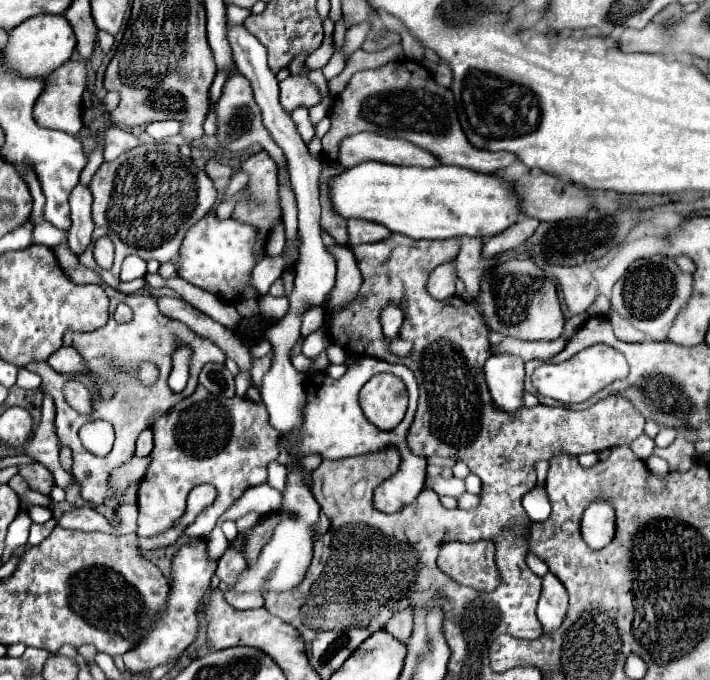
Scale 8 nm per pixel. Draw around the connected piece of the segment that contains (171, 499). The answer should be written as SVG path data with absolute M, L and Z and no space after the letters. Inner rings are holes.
M197 385L195 393L185 397L181 403L173 405L165 415L157 417L151 425L155 447L151 451L151 463L147 473L139 485L137 505L139 505L139 521L137 535L139 537L157 537L169 531L175 521L185 513L185 501L193 487L209 483L217 489L219 515L225 513L249 487L261 485L267 481L267 465L279 455L279 433L269 423L269 415L263 403L255 403L245 397L217 397L211 395L205 387Z

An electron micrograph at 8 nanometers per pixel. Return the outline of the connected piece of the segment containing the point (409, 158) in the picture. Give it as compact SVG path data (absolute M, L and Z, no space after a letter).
M357 133L345 137L339 143L337 163L347 169L361 161L379 161L389 165L415 165L415 167L435 167L439 161L425 149L407 143L405 139L391 139L373 133Z

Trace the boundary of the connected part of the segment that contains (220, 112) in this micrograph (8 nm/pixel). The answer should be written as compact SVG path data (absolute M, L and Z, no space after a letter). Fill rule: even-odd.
M235 75L229 77L225 87L223 87L223 95L221 99L215 103L215 111L217 111L217 139L219 145L229 149L229 151L243 151L253 143L259 143L269 155L271 159L277 163L279 169L279 183L281 185L289 185L289 169L287 169L287 159L283 155L283 151L273 143L273 139L269 139L269 133L265 133L265 127L261 123L261 111L253 99L253 91L251 85L245 77Z

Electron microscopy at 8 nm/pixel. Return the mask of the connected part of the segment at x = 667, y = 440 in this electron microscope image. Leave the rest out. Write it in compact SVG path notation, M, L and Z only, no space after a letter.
M665 427L665 429L661 429L661 431L657 433L657 437L655 437L655 445L657 445L657 447L669 447L669 445L673 443L675 435L677 435L677 429L669 429L669 427Z

